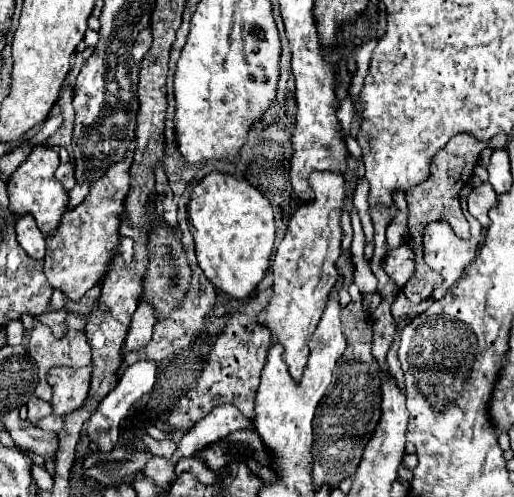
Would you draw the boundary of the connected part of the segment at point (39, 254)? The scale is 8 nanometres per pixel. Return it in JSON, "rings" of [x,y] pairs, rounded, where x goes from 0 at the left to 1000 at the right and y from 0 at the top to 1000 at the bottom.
{"rings":[[[45,433],[33,441],[33,485],[49,501],[49,509],[64,521],[88,517],[88,473],[72,461],[72,449],[60,433]]]}

